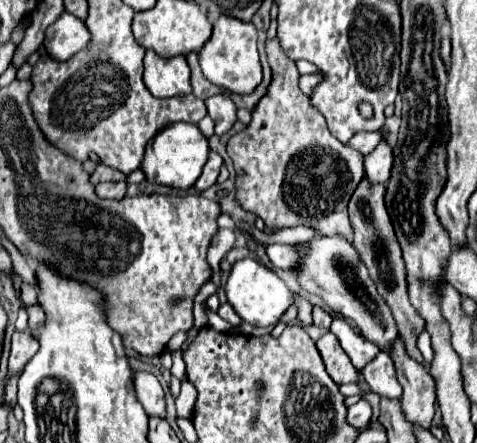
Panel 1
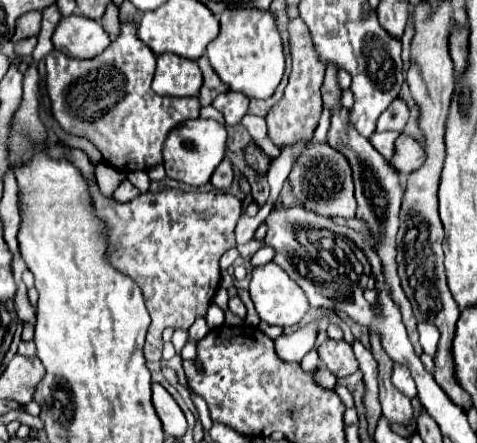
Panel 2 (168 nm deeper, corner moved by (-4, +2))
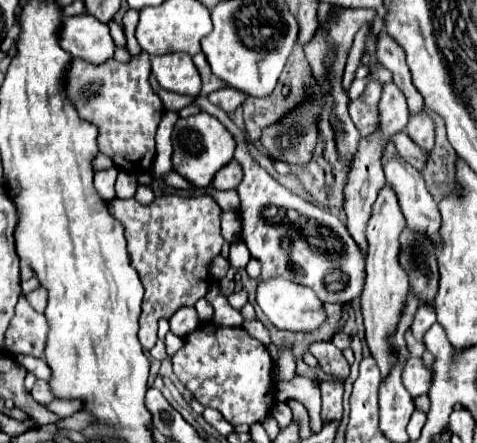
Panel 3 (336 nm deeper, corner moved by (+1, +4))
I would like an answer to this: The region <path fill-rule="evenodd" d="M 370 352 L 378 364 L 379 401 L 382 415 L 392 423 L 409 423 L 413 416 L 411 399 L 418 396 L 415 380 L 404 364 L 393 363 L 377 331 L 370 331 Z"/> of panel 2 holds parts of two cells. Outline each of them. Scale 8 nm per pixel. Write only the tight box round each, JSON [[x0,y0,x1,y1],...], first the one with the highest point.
[[370,331,413,423],[392,363,418,399]]

